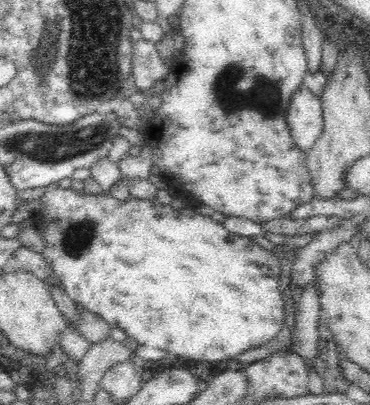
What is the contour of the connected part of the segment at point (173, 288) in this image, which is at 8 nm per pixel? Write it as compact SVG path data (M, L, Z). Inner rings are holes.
M52 184L46 187L45 193L40 199L43 201L42 208L31 220L37 229L41 230L45 246L47 246L42 257L51 266L58 279L62 281L65 294L76 305L83 305L87 311L100 315L112 330L125 336L133 346L150 345L169 351L175 358L181 356L185 359L195 359L195 361L209 361L209 363L221 361L223 363L235 359L246 351L267 345L281 333L287 317L284 300L286 295L280 289L282 269L278 256L255 243L255 239L227 231L223 224L195 212L192 206L185 206L184 210L177 211L173 210L171 206L163 206L157 198L149 201L131 197L128 200L119 201L110 193L109 195L81 194L71 189L61 189L58 184Z

